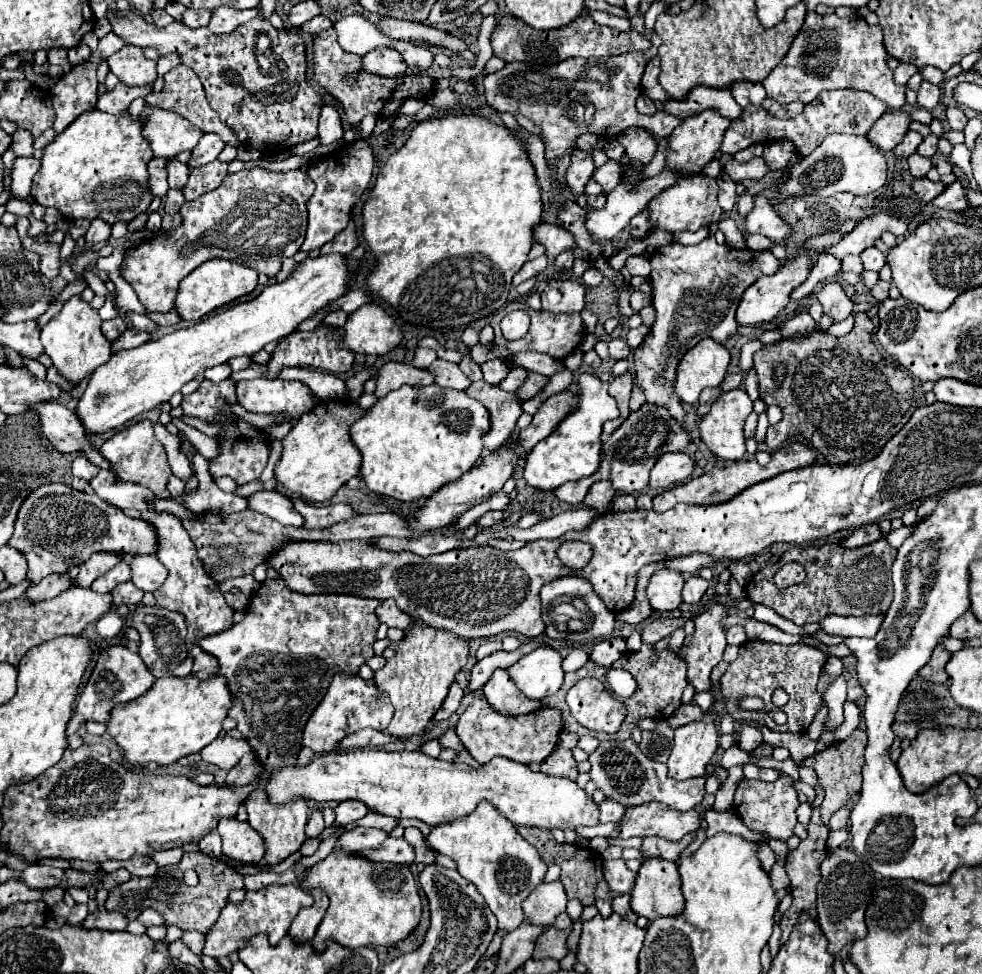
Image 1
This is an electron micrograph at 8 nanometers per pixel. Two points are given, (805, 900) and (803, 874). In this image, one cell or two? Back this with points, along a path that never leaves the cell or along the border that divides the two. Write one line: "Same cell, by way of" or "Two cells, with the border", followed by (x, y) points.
Same cell, by way of (806, 887)

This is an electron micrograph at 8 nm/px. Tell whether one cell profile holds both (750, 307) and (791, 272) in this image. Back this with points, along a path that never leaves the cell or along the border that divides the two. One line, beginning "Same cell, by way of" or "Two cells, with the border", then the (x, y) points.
Same cell, by way of (775, 285)

